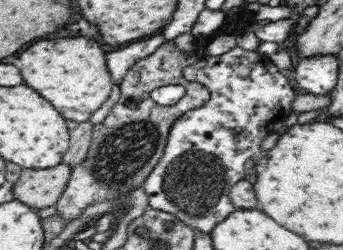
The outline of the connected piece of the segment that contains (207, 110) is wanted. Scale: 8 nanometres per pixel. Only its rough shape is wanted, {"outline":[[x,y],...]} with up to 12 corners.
{"outline":[[239,46],[183,70],[173,122],[148,205],[208,234],[292,84]]}

